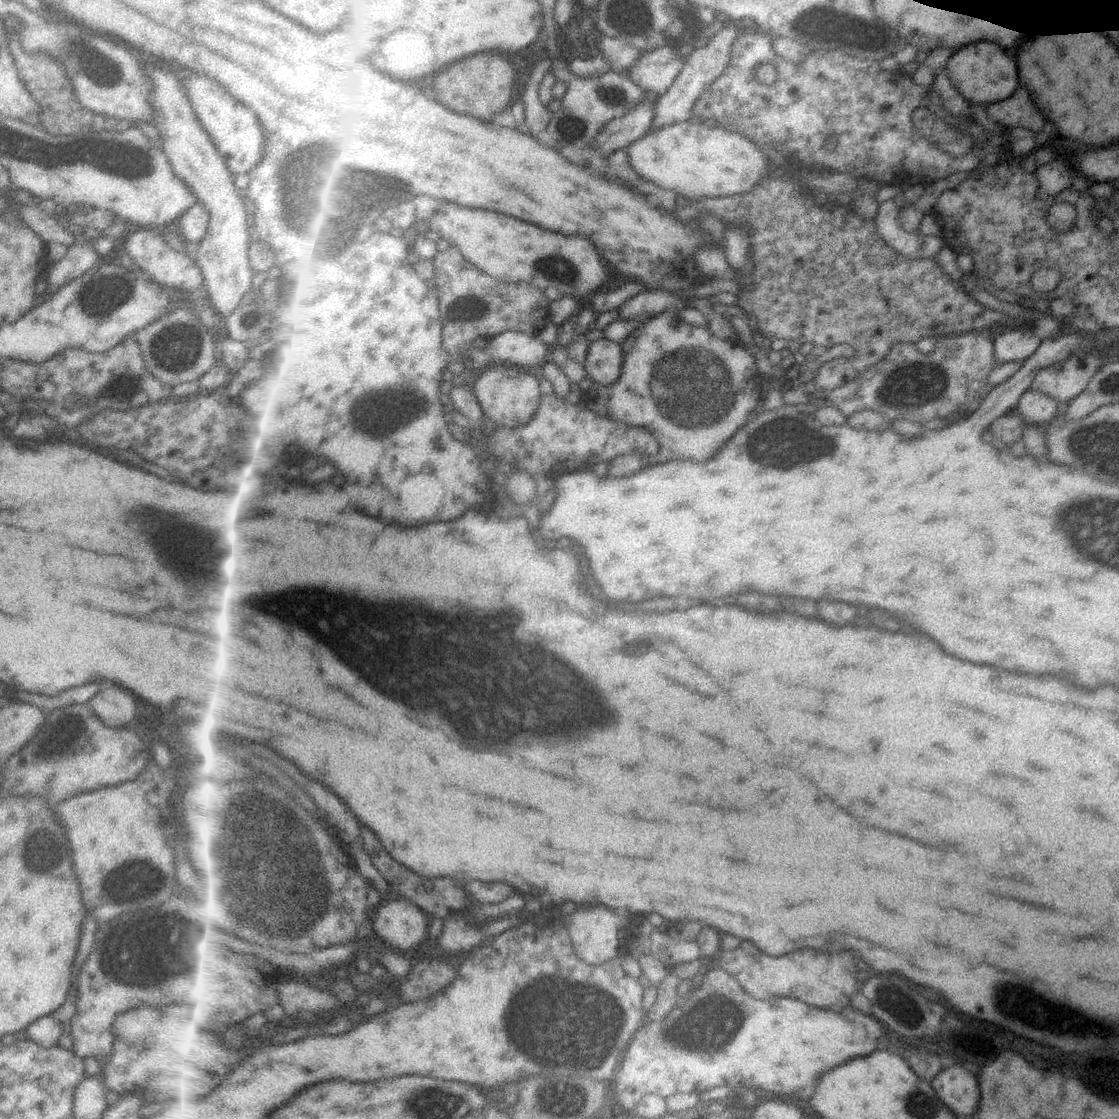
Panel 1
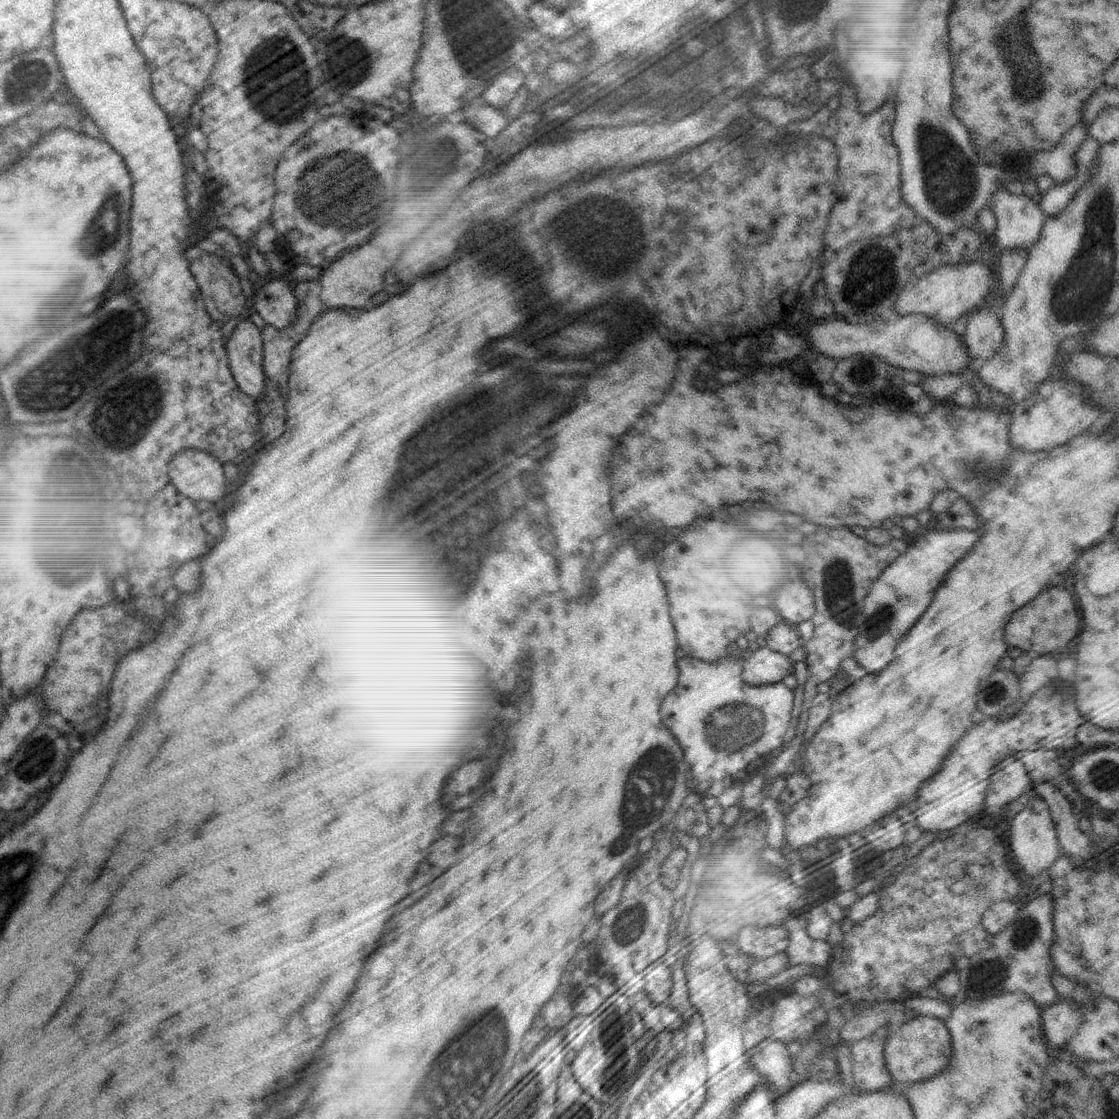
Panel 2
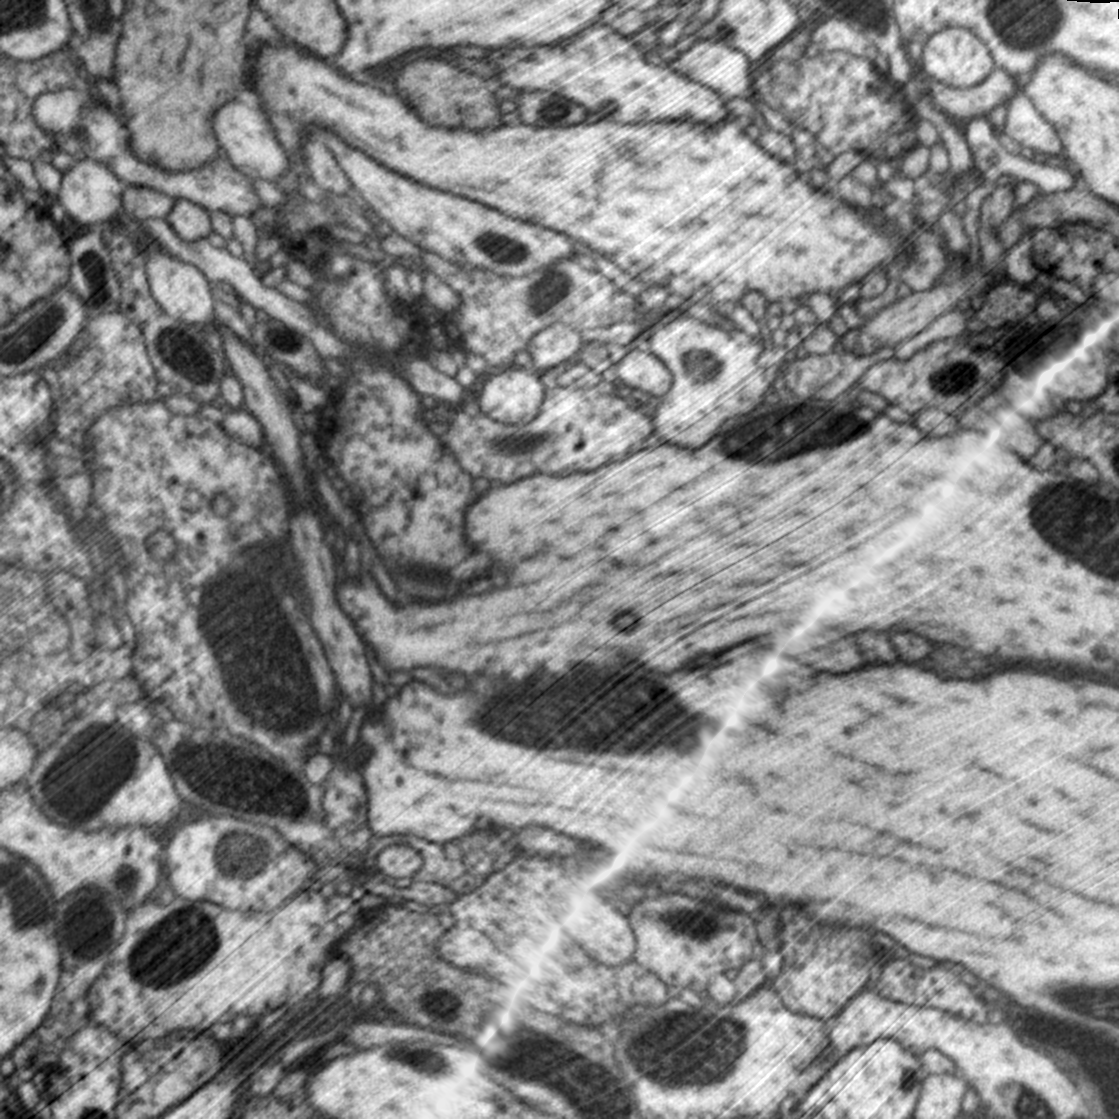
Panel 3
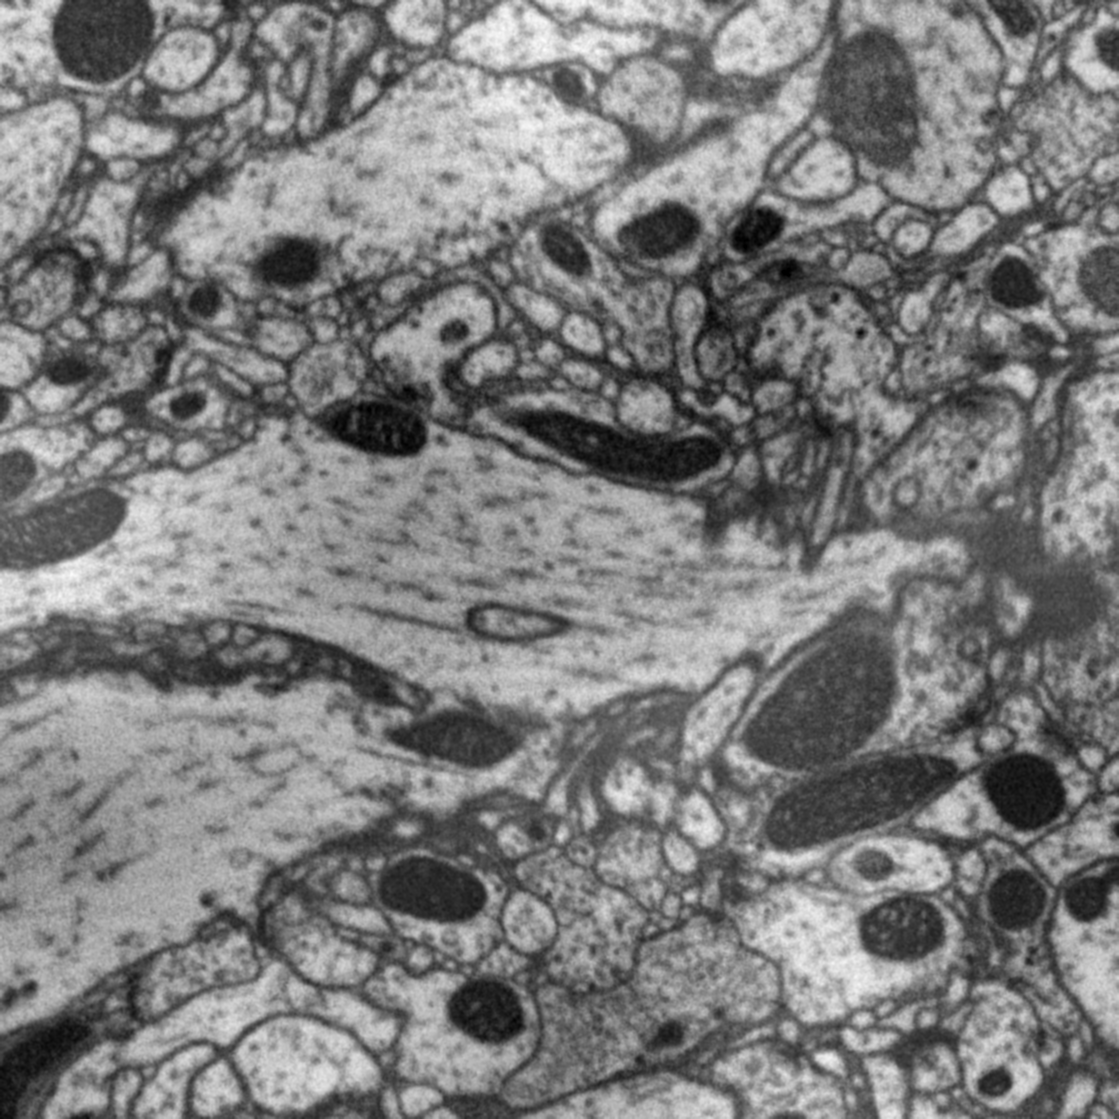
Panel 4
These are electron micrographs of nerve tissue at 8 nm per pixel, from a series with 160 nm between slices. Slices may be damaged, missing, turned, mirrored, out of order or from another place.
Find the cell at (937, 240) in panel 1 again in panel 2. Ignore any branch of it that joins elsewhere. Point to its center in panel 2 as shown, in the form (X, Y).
(763, 942)

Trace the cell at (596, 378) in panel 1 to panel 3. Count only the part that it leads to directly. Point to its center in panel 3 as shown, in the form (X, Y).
(638, 370)

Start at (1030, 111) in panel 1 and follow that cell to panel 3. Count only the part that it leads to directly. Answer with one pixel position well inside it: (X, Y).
(957, 103)

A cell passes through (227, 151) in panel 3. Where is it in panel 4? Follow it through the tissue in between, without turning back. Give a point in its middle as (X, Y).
(826, 174)

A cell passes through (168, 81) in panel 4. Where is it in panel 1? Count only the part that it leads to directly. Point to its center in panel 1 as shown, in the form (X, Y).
(986, 75)

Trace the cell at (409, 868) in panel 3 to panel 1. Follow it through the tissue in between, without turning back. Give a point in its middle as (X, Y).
(400, 924)

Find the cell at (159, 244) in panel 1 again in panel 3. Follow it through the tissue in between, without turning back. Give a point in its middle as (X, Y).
(182, 293)

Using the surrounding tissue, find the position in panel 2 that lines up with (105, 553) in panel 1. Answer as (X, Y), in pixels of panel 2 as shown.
(661, 128)

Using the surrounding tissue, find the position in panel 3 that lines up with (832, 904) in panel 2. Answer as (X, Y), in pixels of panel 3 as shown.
(859, 194)

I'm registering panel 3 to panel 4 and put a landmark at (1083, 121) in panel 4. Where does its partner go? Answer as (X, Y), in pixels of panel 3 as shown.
(21, 84)

